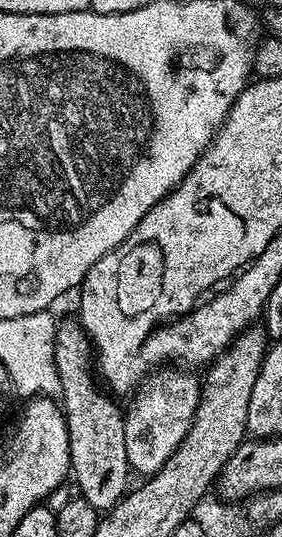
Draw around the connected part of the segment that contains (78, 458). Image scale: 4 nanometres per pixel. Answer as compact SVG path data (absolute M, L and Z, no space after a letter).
M72 319L72 321L61 320L59 324L57 324L56 326L56 346L54 347L54 363L58 367L58 379L60 380L60 392L58 394L58 397L59 397L59 400L62 402L62 412L64 414L64 422L66 423L66 427L68 428L68 450L70 451L70 477L73 482L76 480L76 485L78 488L80 488L80 489L77 489L79 496L84 497L86 499L86 503L90 503L90 507L94 507L95 509L99 509L101 511L107 511L109 509L113 509L114 506L116 506L117 503L119 503L120 500L124 498L124 494L129 492L129 489L130 489L130 484L128 485L128 477L130 478L130 470L128 468L128 460L126 459L126 435L124 434L124 413L122 412L122 409L119 409L119 407L116 406L114 402L111 401L111 399L113 400L113 398L109 396L107 392L105 392L106 394L104 394L103 391L100 390L98 386L96 386L97 378L94 376L94 373L93 373L94 378L92 378L92 373L90 370L88 370L88 361L90 365L90 338L89 338L88 332L84 330L84 327L83 325L80 324L79 320L76 320L76 319Z

